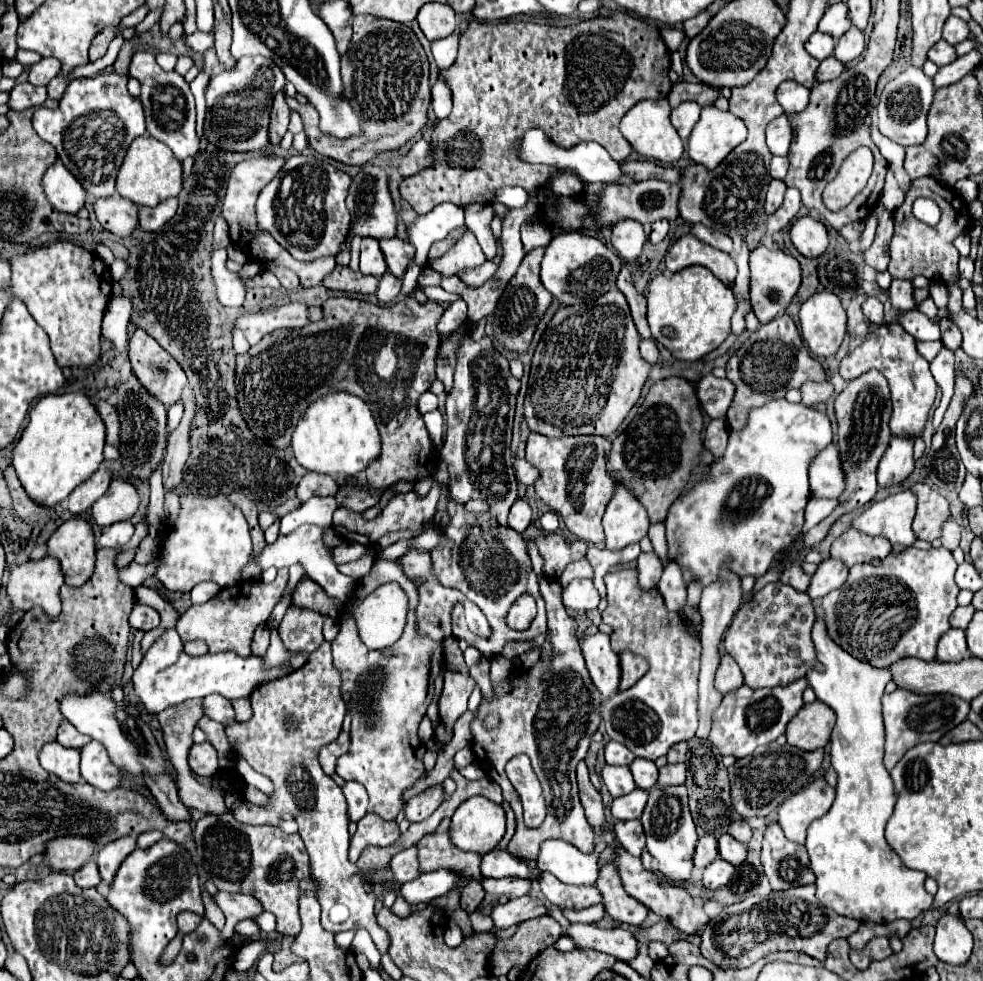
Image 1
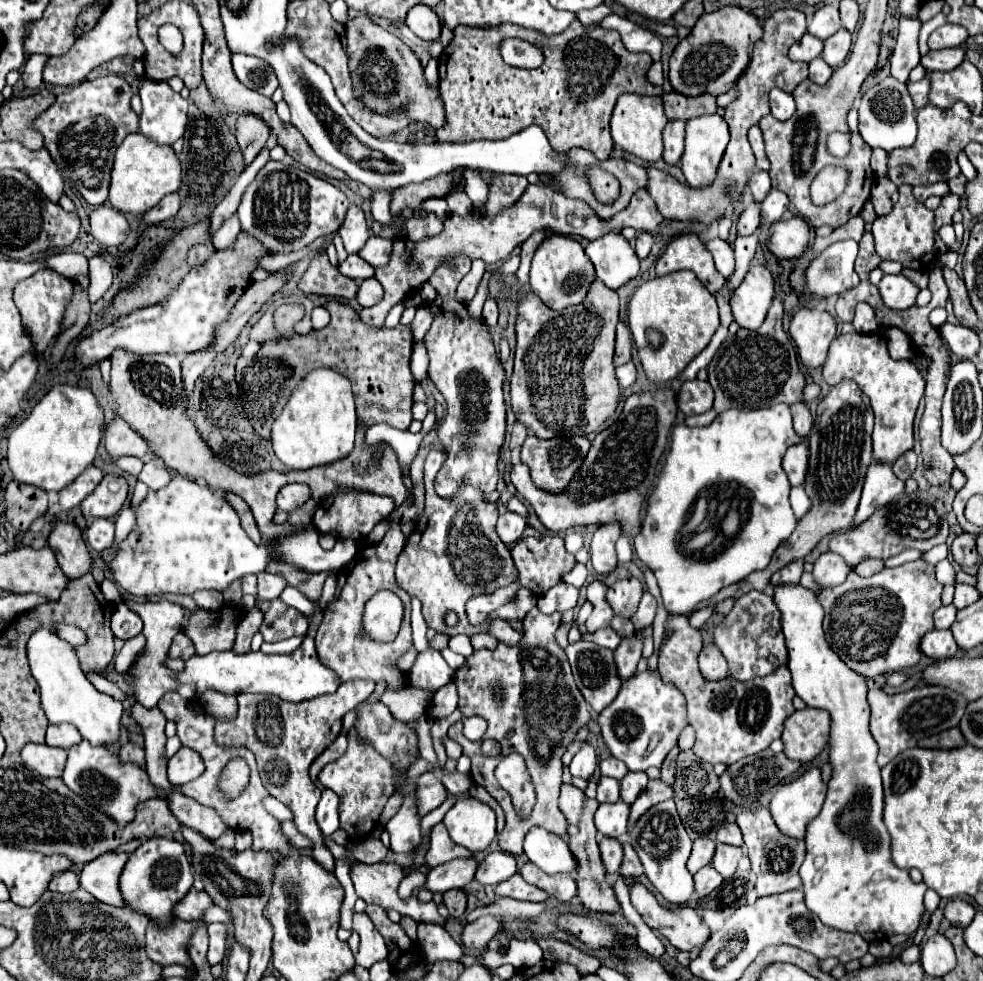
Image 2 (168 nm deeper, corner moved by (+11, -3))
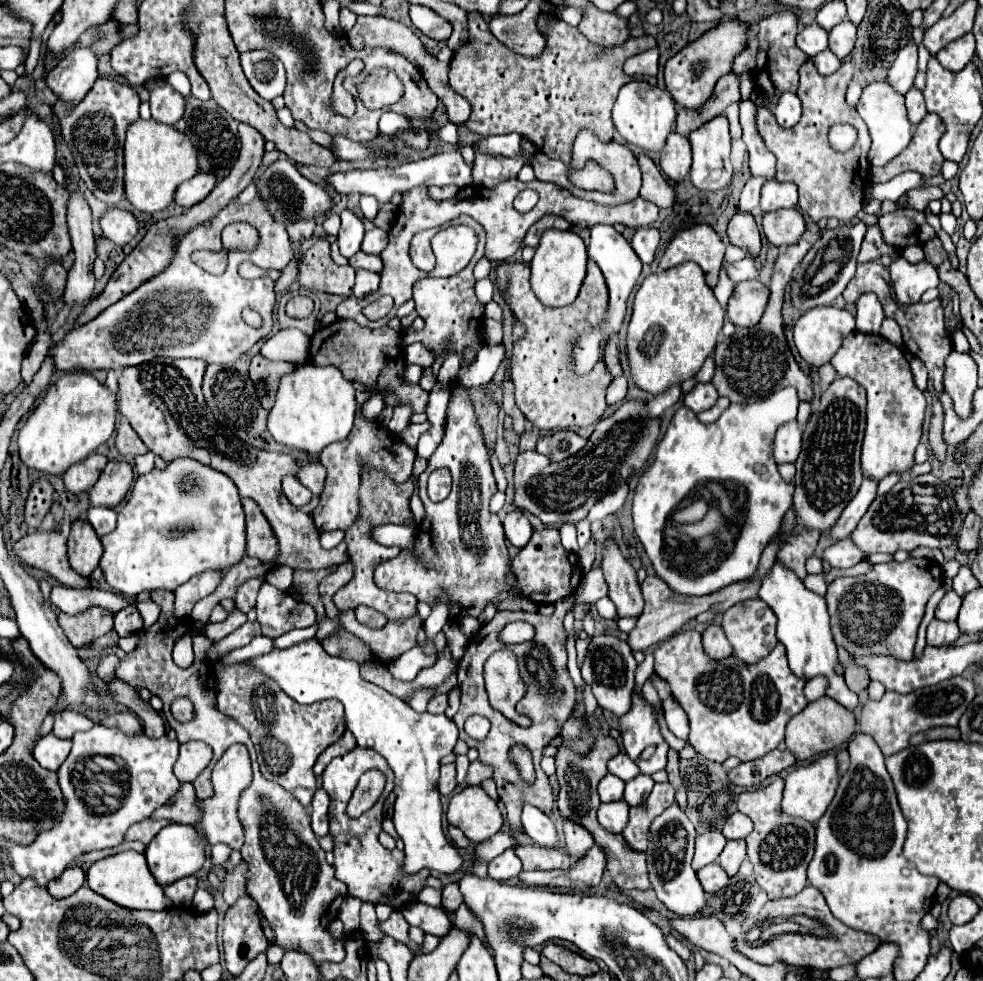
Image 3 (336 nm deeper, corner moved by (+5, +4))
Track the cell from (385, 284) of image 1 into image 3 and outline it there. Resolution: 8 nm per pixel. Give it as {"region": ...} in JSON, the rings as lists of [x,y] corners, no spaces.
{"region":[[[356,270],[356,286],[354,286],[356,298],[364,298],[376,292],[378,286],[380,286],[380,274],[368,272],[368,270]]]}

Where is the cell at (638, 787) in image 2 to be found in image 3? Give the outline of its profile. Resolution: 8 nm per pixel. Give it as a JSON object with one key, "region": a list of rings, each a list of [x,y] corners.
{"region":[[[640,774],[636,776],[634,780],[630,780],[626,784],[626,790],[624,790],[624,802],[628,806],[638,806],[644,802],[644,798],[652,792],[652,786],[654,786],[654,780],[646,774]]]}

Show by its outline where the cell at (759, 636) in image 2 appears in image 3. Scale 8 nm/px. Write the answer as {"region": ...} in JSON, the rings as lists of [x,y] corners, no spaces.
{"region":[[[760,598],[746,600],[746,602],[736,604],[730,610],[726,610],[724,616],[722,616],[722,628],[724,628],[726,636],[728,636],[728,642],[734,648],[734,656],[744,660],[746,664],[754,664],[760,658],[768,656],[770,650],[778,644],[778,638],[776,638],[776,616],[768,608],[768,604],[762,602]]]}

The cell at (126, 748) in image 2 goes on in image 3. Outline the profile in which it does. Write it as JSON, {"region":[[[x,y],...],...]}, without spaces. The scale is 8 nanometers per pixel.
{"region":[[[120,712],[116,714],[116,728],[124,734],[142,734],[142,726],[140,726],[140,720],[130,714],[130,712]]]}

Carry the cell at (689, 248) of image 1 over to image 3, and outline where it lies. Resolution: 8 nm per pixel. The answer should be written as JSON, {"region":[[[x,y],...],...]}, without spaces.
{"region":[[[698,224],[678,232],[672,238],[664,256],[660,258],[660,268],[666,270],[672,266],[678,266],[680,262],[692,260],[702,268],[706,276],[706,284],[714,288],[718,282],[724,250],[726,246],[720,240],[720,236],[714,232],[714,228],[708,224]]]}

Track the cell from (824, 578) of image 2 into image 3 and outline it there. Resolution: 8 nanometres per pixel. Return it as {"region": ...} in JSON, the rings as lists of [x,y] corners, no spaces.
{"region":[[[844,538],[828,546],[824,550],[824,558],[830,562],[832,568],[850,568],[858,564],[864,558],[864,554],[850,538]]]}

